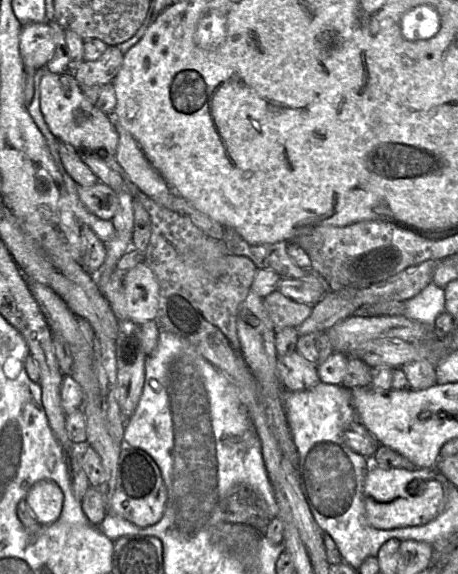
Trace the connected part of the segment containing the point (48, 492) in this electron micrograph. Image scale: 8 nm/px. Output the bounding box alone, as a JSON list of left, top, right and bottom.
[25,480,64,526]

